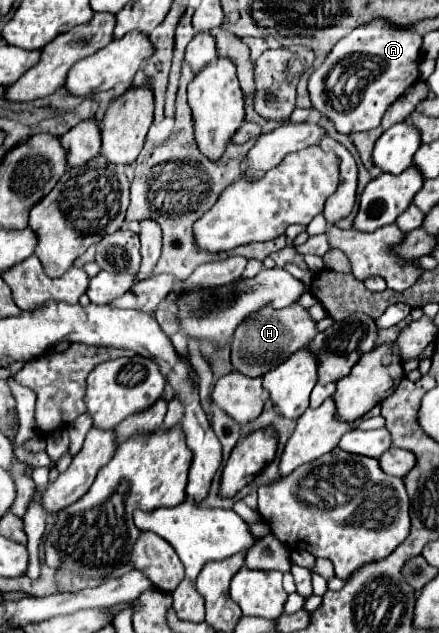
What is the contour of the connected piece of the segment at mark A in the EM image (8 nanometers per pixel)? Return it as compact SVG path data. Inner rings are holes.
M372 21L356 27L334 45L324 63L310 75L308 93L312 109L326 115L334 123L334 129L344 135L378 127L384 111L418 81L420 47L422 37L418 33L404 31L386 21ZM360 55L370 59L360 59ZM334 81L334 87L328 85Z

